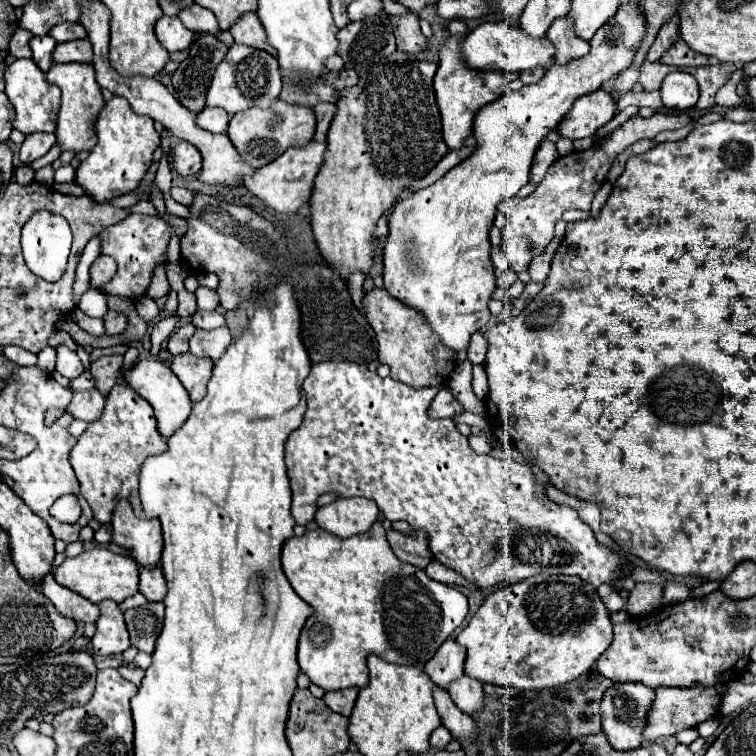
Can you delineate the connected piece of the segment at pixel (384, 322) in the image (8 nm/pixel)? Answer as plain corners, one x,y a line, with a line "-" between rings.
374,287
364,295
364,311
366,319
376,331
376,339
380,345
378,359
392,369
392,377
412,387
432,387
440,385
450,377
456,365
456,351
444,347
440,343
438,333
432,331
430,323
418,313
414,307
394,299
386,289

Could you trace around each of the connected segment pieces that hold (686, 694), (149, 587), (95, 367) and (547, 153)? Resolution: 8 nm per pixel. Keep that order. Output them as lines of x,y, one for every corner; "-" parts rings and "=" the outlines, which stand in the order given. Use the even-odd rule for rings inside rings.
692,685
688,689
672,689
672,687
656,689
656,701
652,703
652,713
648,715
644,739
654,741
660,737
670,737
682,729
696,727
702,721
716,717
720,713
720,699
722,697
716,691
716,687
704,687
704,685
=
140,569
140,593
148,601
162,601
166,595
166,579
162,569
=
110,355
110,357
100,357
90,365
90,373
96,381
96,389
106,397
110,389
118,383
122,369
122,355
=
542,141
542,145
538,147
536,151
536,157
534,157
534,163
532,163
532,171
530,171
530,181
532,183
540,183
548,171
548,167
558,159
558,151
556,151
556,145
552,141

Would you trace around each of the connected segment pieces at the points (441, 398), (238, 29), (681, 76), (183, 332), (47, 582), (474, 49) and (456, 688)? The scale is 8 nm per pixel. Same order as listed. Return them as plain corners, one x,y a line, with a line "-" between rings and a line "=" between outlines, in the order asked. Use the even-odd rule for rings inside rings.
446,387
446,389
442,389
438,395
436,395
436,399
432,401
432,405
430,405
430,409
428,409
428,415
432,417
432,419
444,419
444,417
448,417
448,419
452,419
452,417
456,417
456,415
460,415
462,413
462,405
460,405
460,401
452,395
452,391
=
246,13
244,17
240,17
240,21
230,29
232,37
236,43
248,45
248,47
256,47
262,51
268,51
270,55
276,57
276,49
268,45
266,41
266,31
258,19
258,15
254,13
=
672,71
662,81
662,101
668,109
688,111
700,97
698,81
686,71
=
192,323
176,329
176,331
170,335
170,339
168,339
168,351
170,351
172,355
182,355
182,353
186,353
186,351
188,351
188,341
190,341
190,337
192,337
194,331
196,331
196,327
194,327
=
46,573
46,577
40,581
40,591
54,603
54,607
64,615
70,617
74,621
82,621
82,623
94,623
100,615
98,605
90,603
88,599
84,599
82,595
76,595
74,591
58,585
52,577
52,573
=
486,21
478,25
474,31
466,35
462,41
462,55
468,63
468,67
474,67
478,71
526,71
532,67
544,67
548,69
554,63
554,45
548,37
530,37
520,27
512,27
506,21
=
462,675
458,681
452,681
448,685
448,693
454,699
454,703
464,709
464,713
474,713
480,709
484,693
482,693
482,683
476,679
470,679
466,675

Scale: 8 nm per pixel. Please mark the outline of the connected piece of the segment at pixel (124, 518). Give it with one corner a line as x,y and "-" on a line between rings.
120,501
112,517
112,541
130,551
140,567
156,567
162,557
162,529
156,519
138,519
128,501

